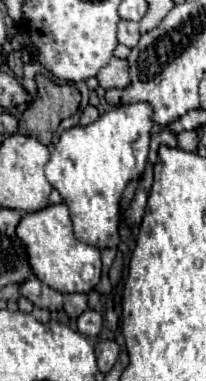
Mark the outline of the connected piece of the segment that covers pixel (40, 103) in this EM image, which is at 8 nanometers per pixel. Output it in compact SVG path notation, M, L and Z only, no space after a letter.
M36 76L37 94L22 114L18 132L48 146L64 118L70 118L80 104L80 92L72 84L57 85L45 76Z

